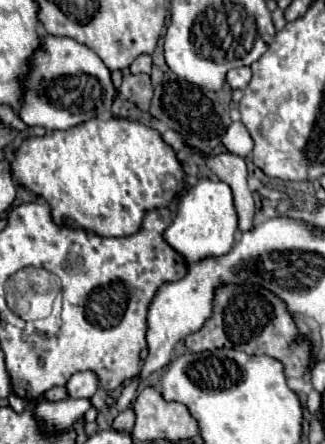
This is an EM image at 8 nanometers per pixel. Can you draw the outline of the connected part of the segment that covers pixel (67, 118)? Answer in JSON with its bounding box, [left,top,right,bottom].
[17,35,115,129]

